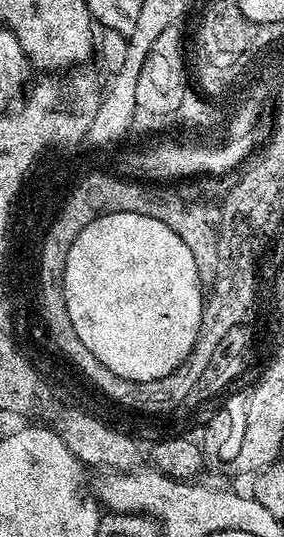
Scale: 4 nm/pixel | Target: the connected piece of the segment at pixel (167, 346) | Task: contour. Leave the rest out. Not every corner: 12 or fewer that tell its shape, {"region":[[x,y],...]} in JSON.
{"region":[[103,215],[65,260],[67,315],[123,379],[186,364],[201,333],[190,249]]}

